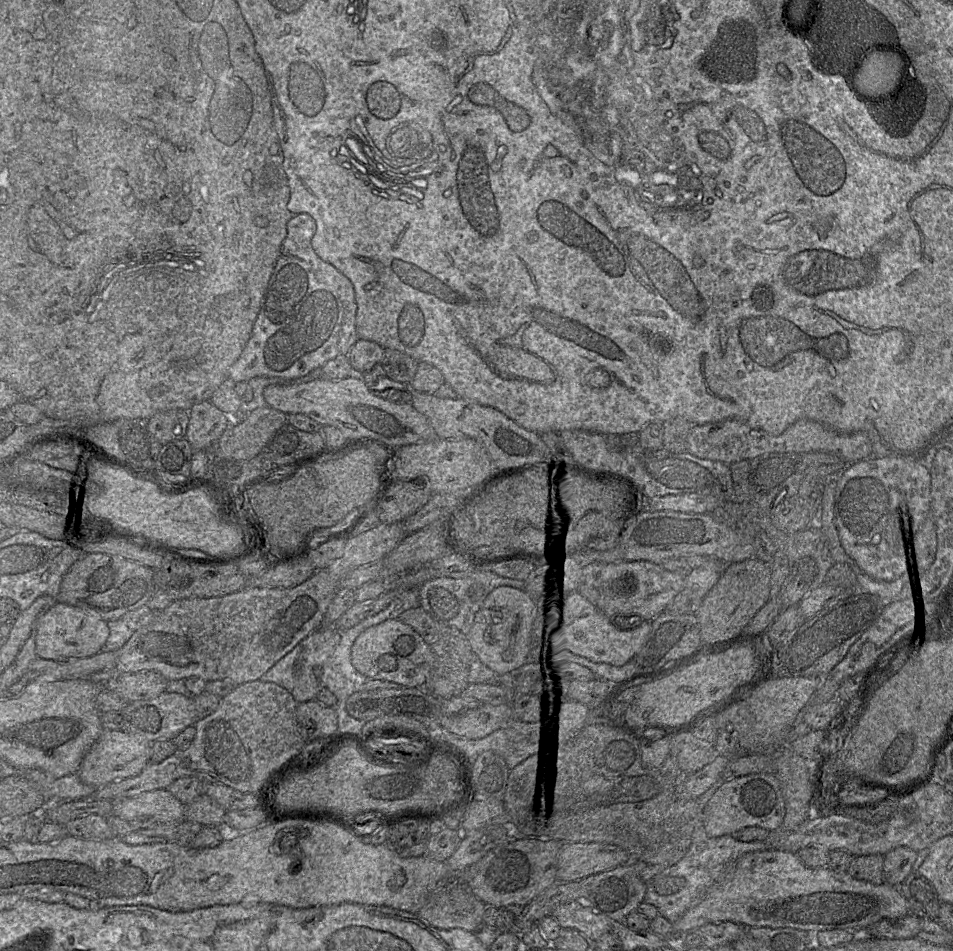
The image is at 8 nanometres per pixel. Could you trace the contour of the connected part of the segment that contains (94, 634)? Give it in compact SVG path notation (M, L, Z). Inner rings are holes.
M56 602L39 620L35 635L37 657L57 662L88 658L101 652L110 634L105 620L81 608Z

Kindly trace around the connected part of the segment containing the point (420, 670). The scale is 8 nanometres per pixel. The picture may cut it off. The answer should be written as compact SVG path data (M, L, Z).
M389 619L364 631L351 651L353 666L372 679L386 680L405 687L421 687L434 667L435 654L423 637L399 619Z

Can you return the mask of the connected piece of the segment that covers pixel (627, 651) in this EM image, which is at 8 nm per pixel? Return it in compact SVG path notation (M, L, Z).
M577 591L568 593L568 597L552 623L551 632L559 639L565 652L596 663L622 666L634 659L648 640L651 621L642 621L640 625L628 624L619 619L620 627L596 608L586 597Z

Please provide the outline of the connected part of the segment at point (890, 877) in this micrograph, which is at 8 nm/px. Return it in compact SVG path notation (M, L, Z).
M898 847L884 855L884 883L899 887L912 872L912 866L918 857L918 852Z

